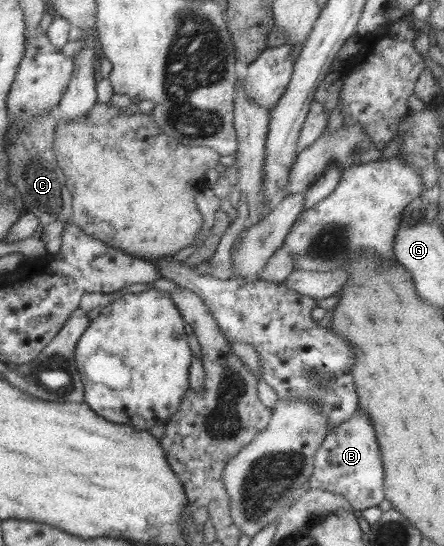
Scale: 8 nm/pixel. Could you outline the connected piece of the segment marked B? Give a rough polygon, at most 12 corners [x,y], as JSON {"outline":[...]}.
{"outline":[[357,408],[328,431],[309,488],[343,496],[355,512],[378,506],[384,467]]}

